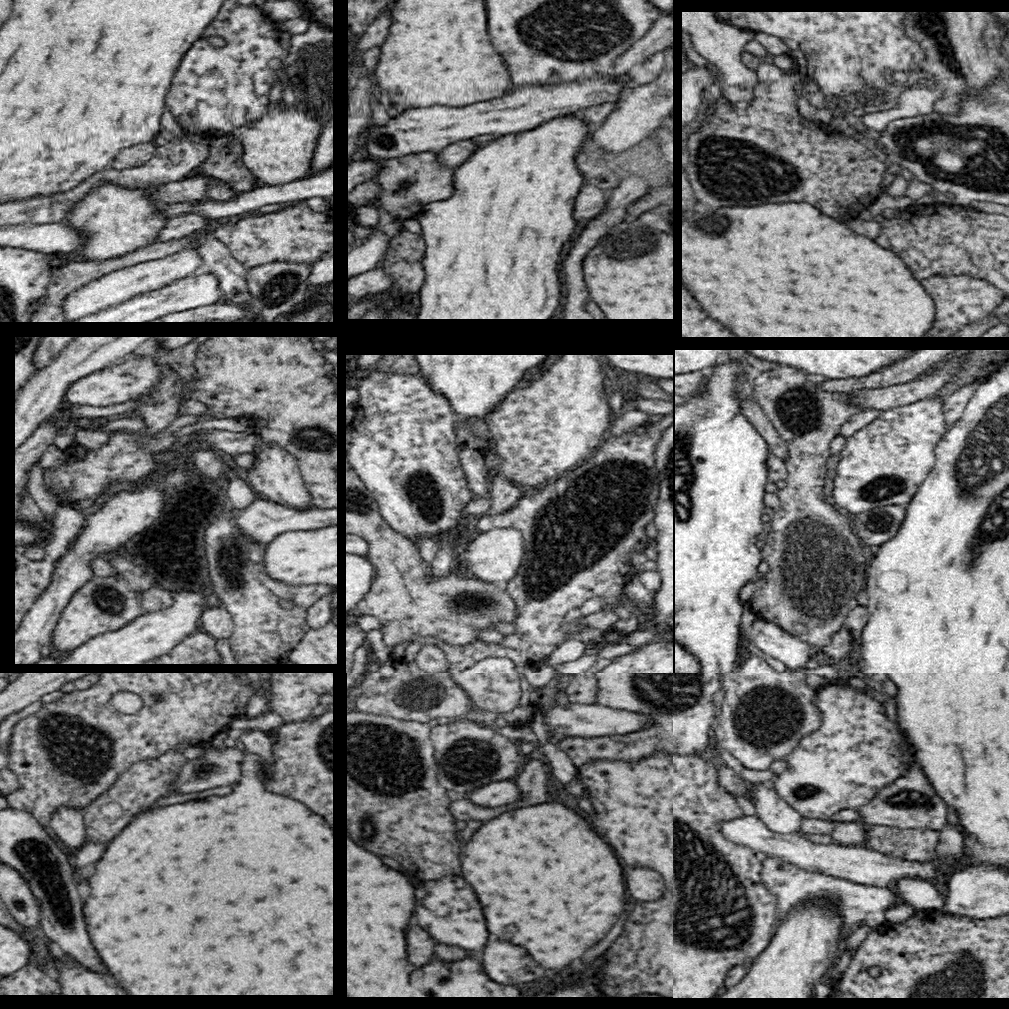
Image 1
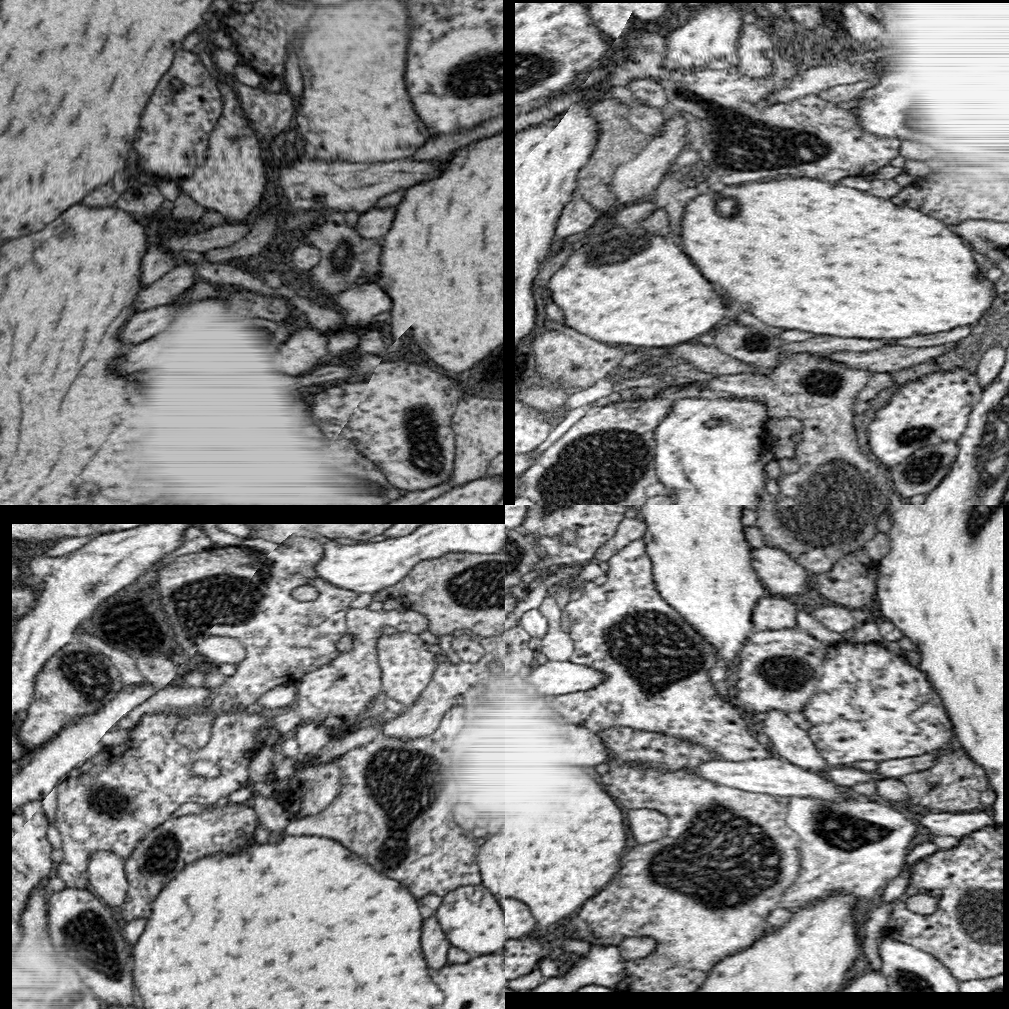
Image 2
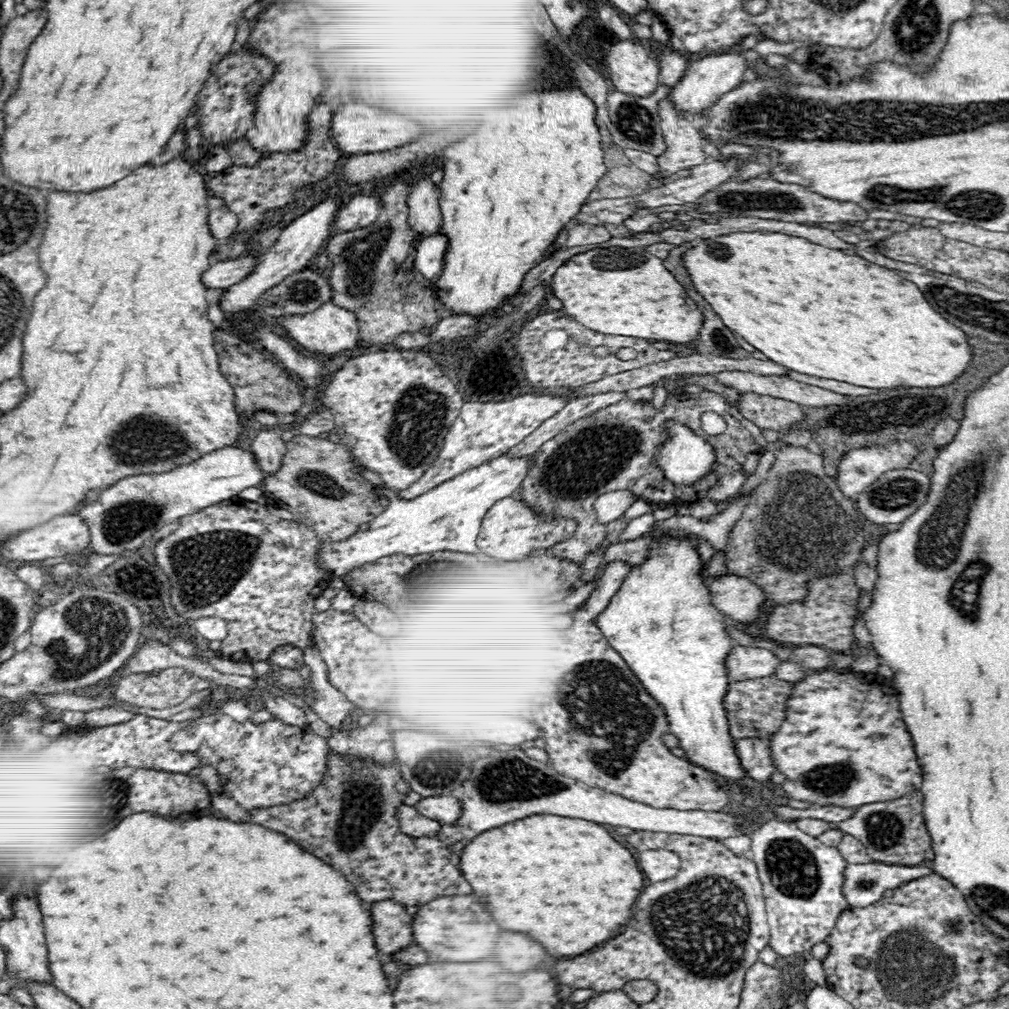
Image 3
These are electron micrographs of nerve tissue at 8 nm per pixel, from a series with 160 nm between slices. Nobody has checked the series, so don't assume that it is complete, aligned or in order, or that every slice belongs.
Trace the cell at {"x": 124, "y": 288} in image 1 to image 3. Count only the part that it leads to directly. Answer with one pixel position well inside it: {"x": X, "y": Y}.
{"x": 225, "y": 274}

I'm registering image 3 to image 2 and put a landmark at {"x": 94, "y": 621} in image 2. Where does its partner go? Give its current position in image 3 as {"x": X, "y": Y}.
{"x": 119, "y": 568}

